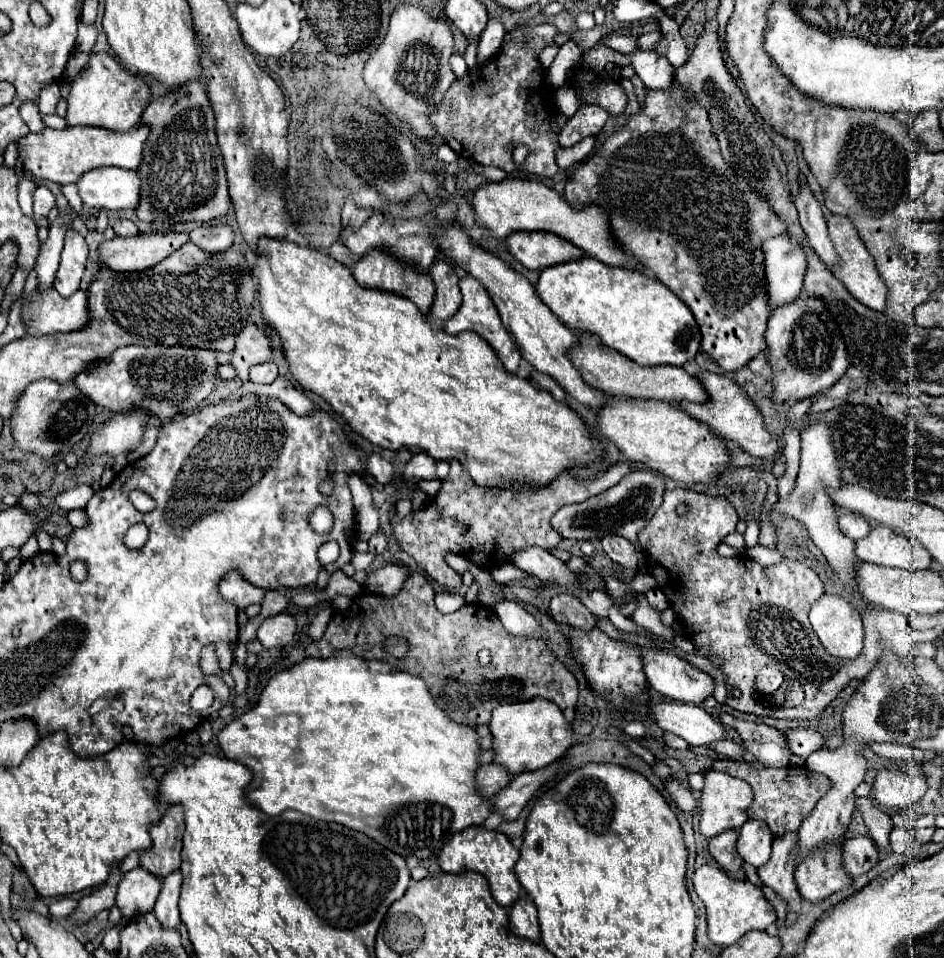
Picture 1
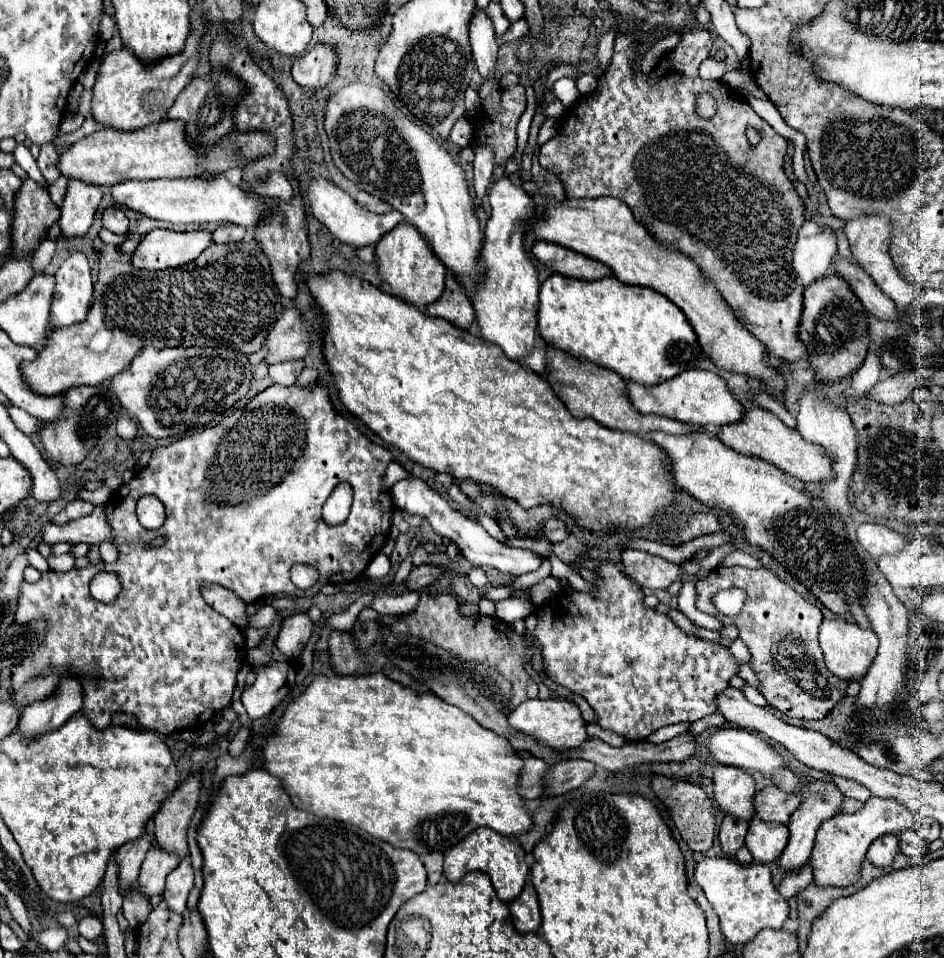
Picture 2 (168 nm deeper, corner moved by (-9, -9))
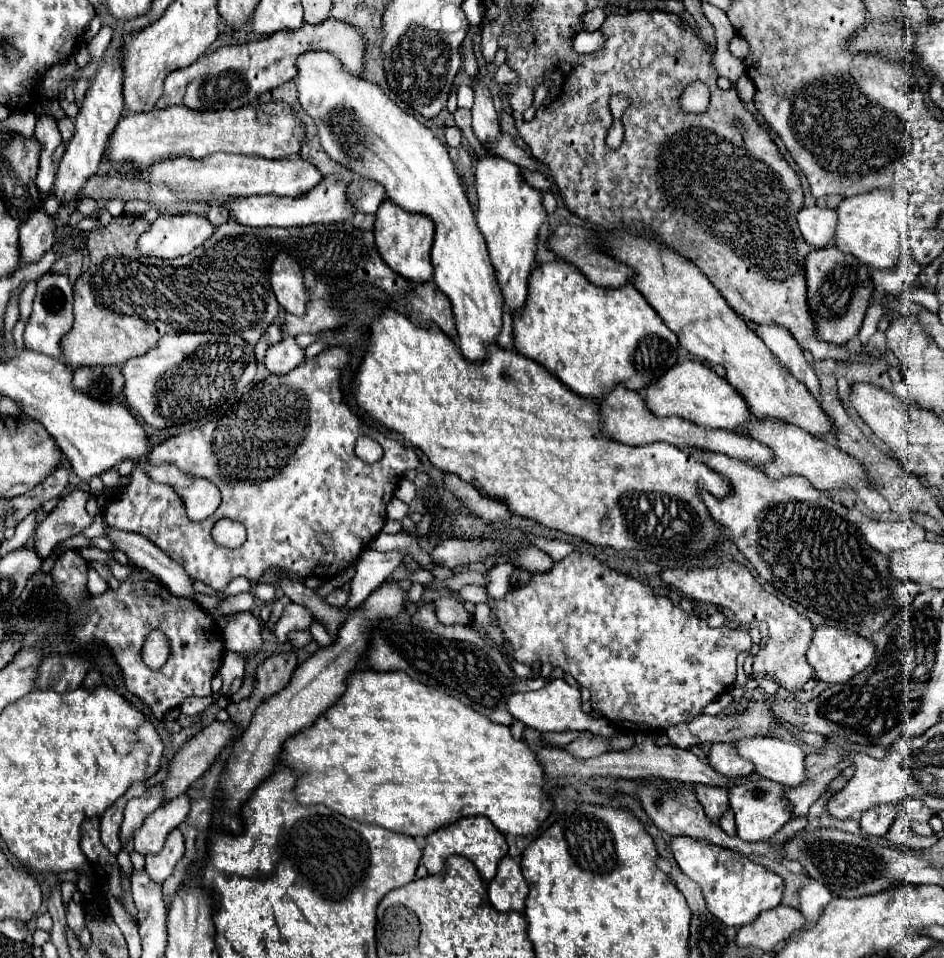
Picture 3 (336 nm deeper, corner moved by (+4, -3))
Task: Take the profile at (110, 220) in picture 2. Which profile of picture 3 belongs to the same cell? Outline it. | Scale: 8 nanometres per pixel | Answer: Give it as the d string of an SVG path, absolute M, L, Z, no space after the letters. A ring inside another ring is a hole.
M82 196L80 200L78 200L78 206L76 206L84 216L96 216L98 214L98 206L96 206L96 200L92 200L92 198L86 198L86 196Z

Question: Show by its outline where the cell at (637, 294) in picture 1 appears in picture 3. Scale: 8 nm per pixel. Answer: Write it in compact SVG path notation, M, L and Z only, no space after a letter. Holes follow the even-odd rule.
M560 260L540 264L532 270L526 306L522 314L514 318L514 340L522 356L542 364L572 392L588 398L600 398L616 384L640 390L658 380L666 368L672 368L678 354L678 336L662 322L658 312L632 284L622 288L594 286L572 264Z

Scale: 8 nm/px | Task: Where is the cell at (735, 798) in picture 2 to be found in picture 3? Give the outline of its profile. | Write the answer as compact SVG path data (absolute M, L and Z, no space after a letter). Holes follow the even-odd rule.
M718 742L718 744L712 744L712 750L708 754L708 764L722 776L726 778L744 778L748 774L754 772L754 766L740 758L734 748L730 744L724 744L724 742Z

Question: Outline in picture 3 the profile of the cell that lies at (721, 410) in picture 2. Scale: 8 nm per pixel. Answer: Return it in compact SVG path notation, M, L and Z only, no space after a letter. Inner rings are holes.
M684 360L670 368L662 378L658 378L658 382L654 382L654 386L642 390L642 398L646 402L646 408L654 416L682 416L694 424L730 432L736 432L742 422L750 418L750 410L744 398L734 390L734 386L716 376L712 368L704 366L698 360Z

